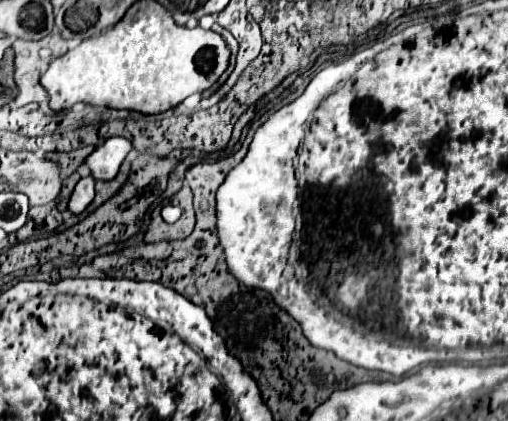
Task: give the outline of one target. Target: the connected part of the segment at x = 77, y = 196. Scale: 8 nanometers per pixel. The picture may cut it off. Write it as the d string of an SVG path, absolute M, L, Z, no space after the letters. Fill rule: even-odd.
M84 176L84 178L76 184L76 188L74 188L72 196L70 196L70 202L68 202L68 210L70 210L72 214L80 214L80 212L94 200L94 196L96 196L94 184L96 184L96 180L90 178L90 176Z

